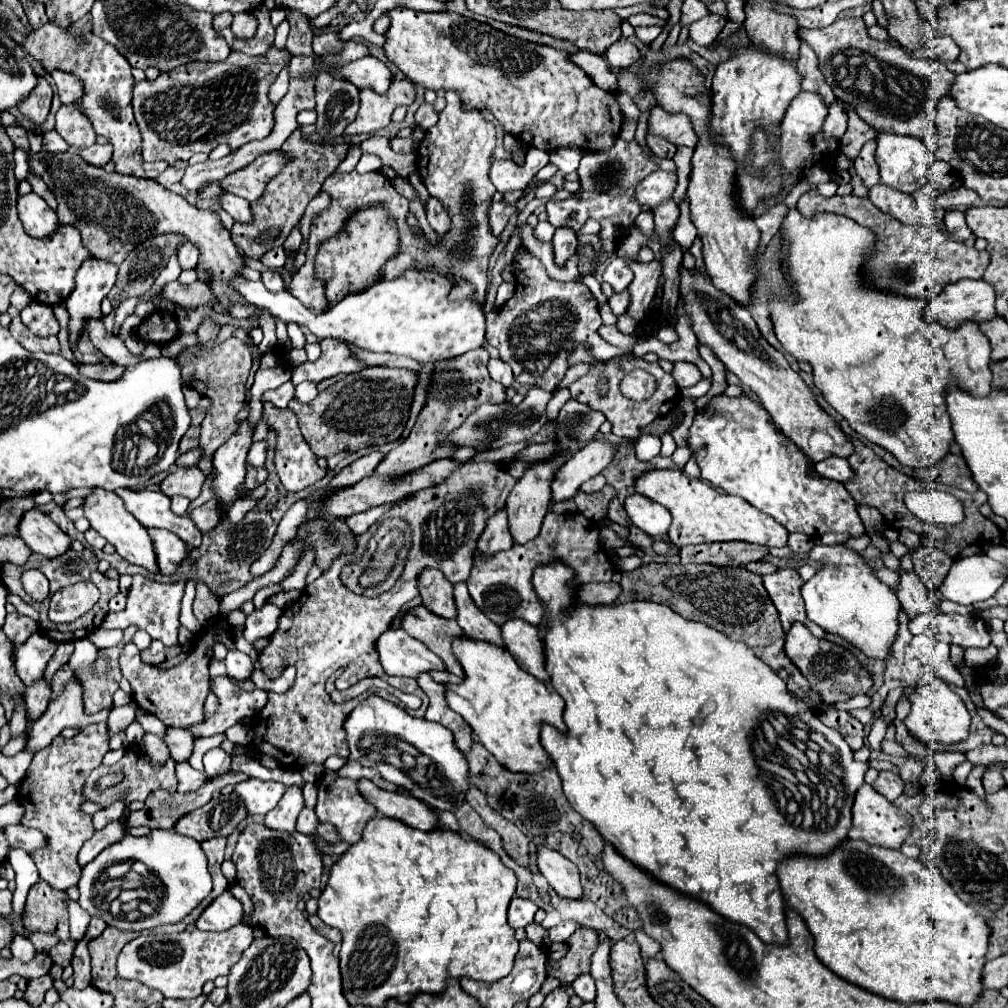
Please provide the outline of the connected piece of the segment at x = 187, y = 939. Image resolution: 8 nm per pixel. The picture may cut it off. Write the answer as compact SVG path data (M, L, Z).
M242 922L224 932L192 930L180 934L142 934L120 950L116 968L122 978L138 980L148 988L160 990L164 998L196 998L202 994L206 980L230 972L252 940L252 928Z

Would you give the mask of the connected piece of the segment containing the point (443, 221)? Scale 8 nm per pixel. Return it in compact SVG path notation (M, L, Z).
M428 196L426 202L426 218L430 222L430 226L434 228L436 234L444 234L450 228L450 220L448 214L444 212L444 206L440 204L440 200L436 200L436 196Z

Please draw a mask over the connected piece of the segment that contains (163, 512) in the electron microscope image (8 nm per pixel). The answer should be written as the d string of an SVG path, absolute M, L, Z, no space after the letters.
M114 490L126 504L126 510L146 528L164 528L180 536L190 548L200 546L200 530L188 516L176 516L170 510L170 498L154 490Z

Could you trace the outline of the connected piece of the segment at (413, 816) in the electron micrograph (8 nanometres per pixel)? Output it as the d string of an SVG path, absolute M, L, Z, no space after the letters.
M366 778L358 780L358 788L360 788L362 796L372 806L376 806L380 816L396 818L396 820L400 820L404 824L412 824L412 828L420 828L420 830L432 830L438 824L438 818L430 812L430 808L424 806L416 798L382 790Z

